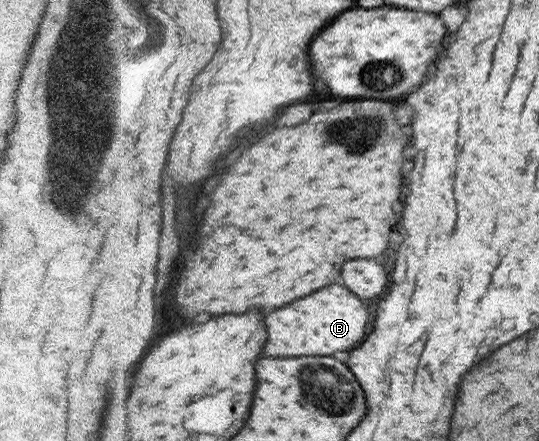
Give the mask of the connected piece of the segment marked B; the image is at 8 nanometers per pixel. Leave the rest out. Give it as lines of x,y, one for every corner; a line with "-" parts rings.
334,284
308,298
302,298
286,308
268,316
268,330
272,334
268,342
270,356
332,356
340,350
354,350
364,342
368,326
368,310
364,300
350,288

